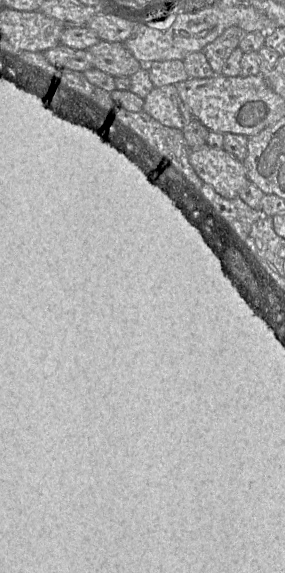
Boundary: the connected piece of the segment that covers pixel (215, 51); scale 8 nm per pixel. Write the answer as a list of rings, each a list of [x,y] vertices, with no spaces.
[[[232,26],[202,49],[215,75],[222,75],[221,71],[225,62],[238,47],[244,34],[245,32],[241,28]]]

